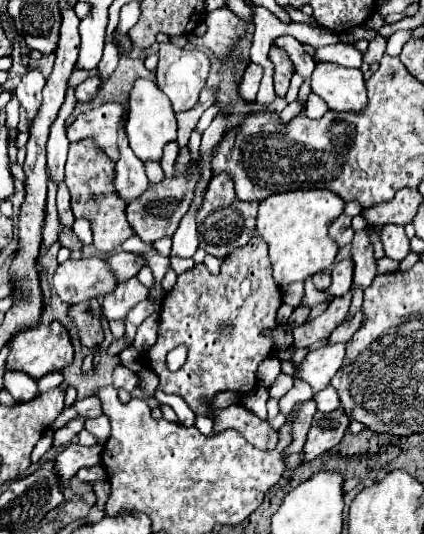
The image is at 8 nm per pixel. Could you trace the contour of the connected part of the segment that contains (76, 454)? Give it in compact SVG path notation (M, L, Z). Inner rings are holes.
M71 443L69 447L65 447L63 453L57 455L57 459L55 459L55 471L61 477L61 481L68 481L75 476L75 473L81 467L91 467L91 465L100 463L102 452L103 447L100 445L87 447Z

